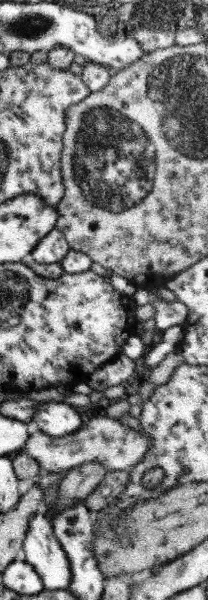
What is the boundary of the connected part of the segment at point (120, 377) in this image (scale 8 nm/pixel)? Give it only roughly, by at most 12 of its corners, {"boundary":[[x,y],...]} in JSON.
{"boundary":[[118,354],[92,373],[87,383],[96,395],[110,386],[125,384],[136,364]]}

